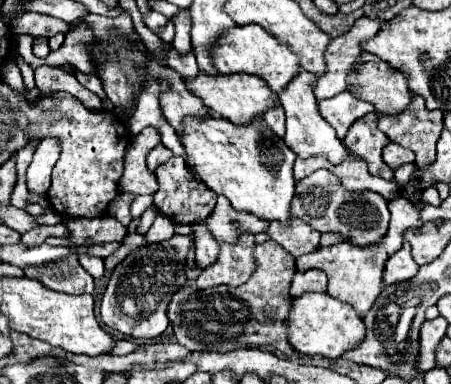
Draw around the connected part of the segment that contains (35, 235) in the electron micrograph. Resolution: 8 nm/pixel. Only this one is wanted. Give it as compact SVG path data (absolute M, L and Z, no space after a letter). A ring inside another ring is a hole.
M54 224L54 226L36 226L34 230L28 230L20 242L24 244L42 244L48 236L60 236L60 238L68 238L68 232L64 230L62 224Z

